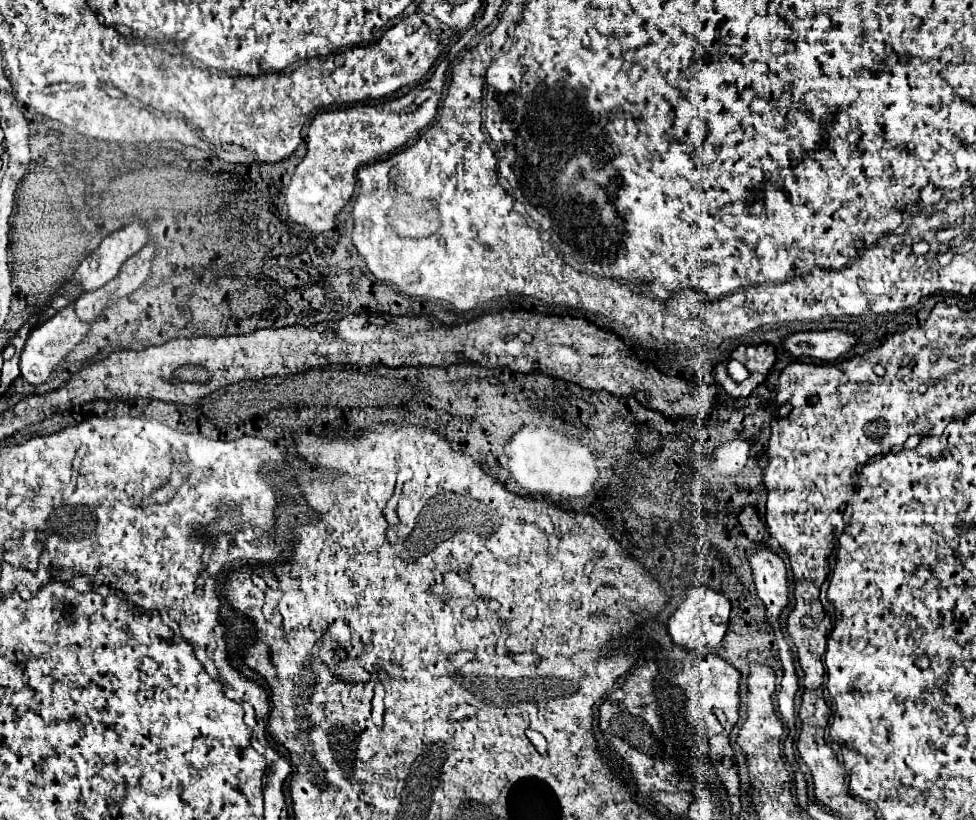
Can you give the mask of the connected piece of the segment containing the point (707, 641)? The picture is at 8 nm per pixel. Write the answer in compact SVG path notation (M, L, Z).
M695 586L685 590L685 598L677 606L677 610L669 616L667 620L667 630L669 636L673 638L675 644L687 648L687 650L697 650L697 648L717 648L725 636L727 624L729 624L729 610L731 604L729 600L711 590L709 586Z

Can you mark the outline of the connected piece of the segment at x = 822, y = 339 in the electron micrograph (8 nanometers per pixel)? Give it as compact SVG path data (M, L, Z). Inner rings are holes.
M825 330L825 332L795 332L789 334L781 348L799 358L799 356L811 356L823 362L831 362L845 354L855 344L855 338L841 332L841 330Z

